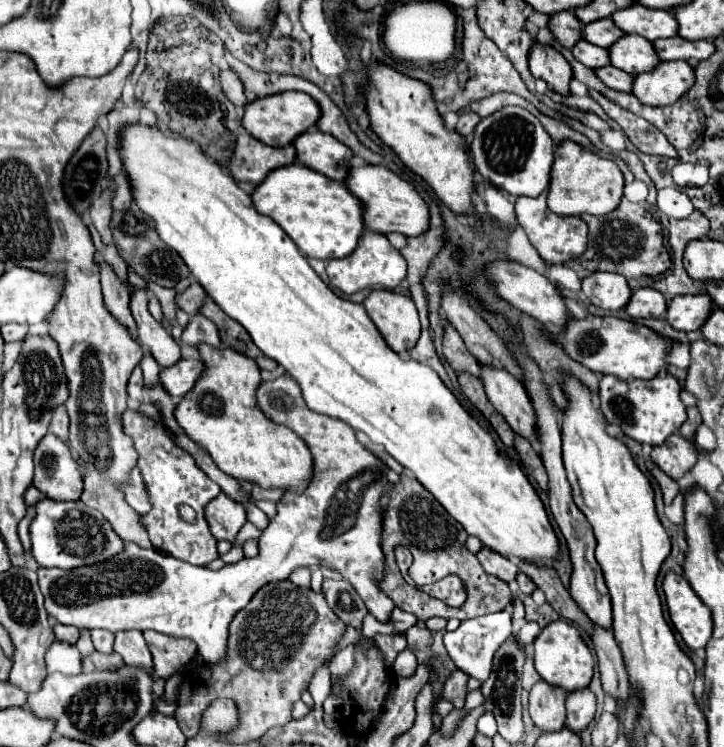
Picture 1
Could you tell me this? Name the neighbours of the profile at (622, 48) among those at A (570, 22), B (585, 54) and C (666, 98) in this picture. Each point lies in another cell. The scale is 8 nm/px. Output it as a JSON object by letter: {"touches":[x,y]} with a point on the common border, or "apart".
{"A":"apart","B":{"touches":[609,55]},"C":{"touches":[649,71]}}

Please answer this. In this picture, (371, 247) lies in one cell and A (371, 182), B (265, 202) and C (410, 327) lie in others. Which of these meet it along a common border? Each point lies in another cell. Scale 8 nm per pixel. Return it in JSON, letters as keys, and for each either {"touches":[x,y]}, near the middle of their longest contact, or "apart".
{"A":{"touches":[375,231]},"B":{"touches":[351,251]},"C":{"touches":[382,288]}}

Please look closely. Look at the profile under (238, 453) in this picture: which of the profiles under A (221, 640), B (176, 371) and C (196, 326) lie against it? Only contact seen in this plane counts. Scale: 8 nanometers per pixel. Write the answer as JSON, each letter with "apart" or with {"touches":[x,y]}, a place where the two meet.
{"A":{"touches":[293,432]},"B":{"touches":[193,383]},"C":{"touches":[208,344]}}

